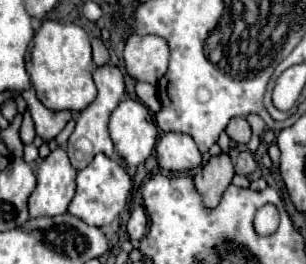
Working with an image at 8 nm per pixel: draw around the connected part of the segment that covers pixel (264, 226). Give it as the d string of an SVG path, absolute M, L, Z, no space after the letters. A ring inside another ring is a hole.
M265 204L263 208L257 210L253 224L255 224L257 234L263 234L263 236L273 234L277 230L277 226L279 226L279 212L275 210L275 206Z

